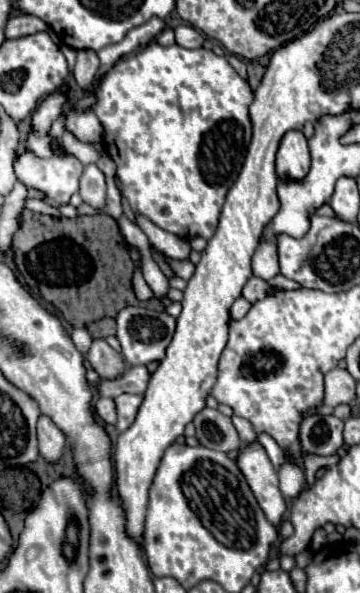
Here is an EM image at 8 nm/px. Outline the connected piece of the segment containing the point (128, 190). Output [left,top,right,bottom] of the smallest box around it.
[95,41,253,239]

